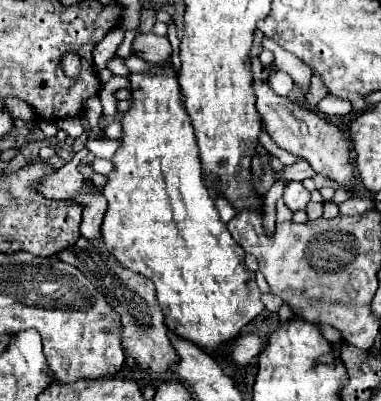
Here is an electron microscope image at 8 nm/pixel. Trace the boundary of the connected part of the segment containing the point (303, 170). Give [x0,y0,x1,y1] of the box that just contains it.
[283,159,317,181]

